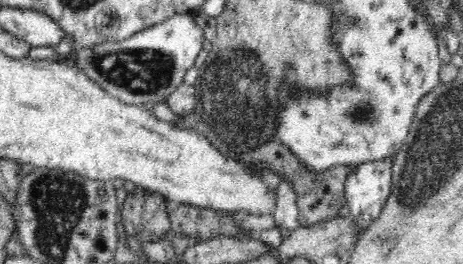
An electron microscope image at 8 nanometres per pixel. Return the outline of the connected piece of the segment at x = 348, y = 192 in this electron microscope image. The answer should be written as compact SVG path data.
M391 158L355 165L345 183L345 199L350 214L359 225L359 237L380 216L392 188Z

